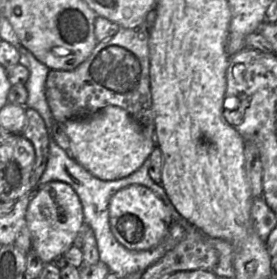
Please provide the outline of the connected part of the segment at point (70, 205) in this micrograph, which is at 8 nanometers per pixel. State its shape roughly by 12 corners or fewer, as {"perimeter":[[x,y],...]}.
{"perimeter":[[66,183],[38,186],[26,213],[32,250],[51,263],[84,224]]}

